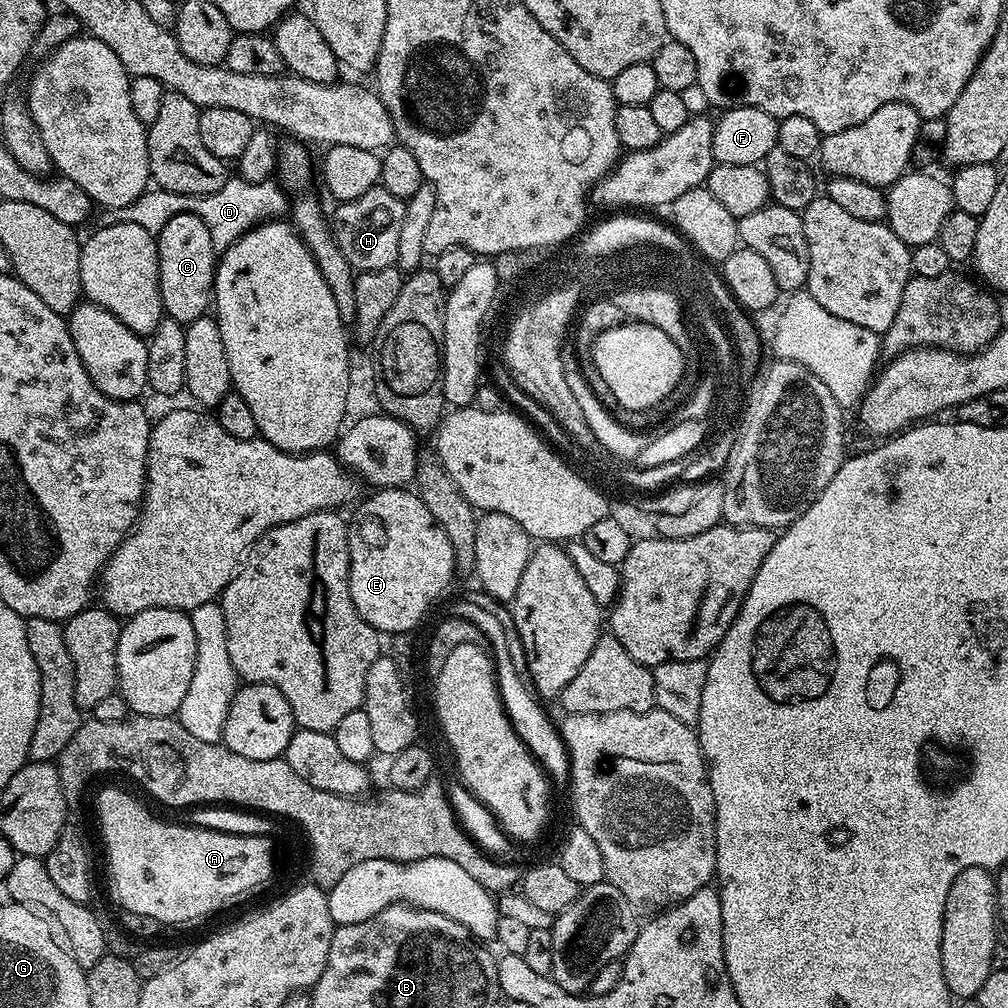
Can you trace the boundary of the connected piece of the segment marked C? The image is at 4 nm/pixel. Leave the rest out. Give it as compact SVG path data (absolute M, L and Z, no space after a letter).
M174 214L170 222L159 225L156 236L160 297L167 319L187 326L202 318L213 307L218 254L210 242L210 230L198 214Z

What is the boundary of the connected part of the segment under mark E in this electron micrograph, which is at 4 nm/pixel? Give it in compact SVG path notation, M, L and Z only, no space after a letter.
M382 488L371 494L369 500L359 501L360 509L348 524L350 598L358 614L377 632L412 632L454 577L454 551L415 491Z

